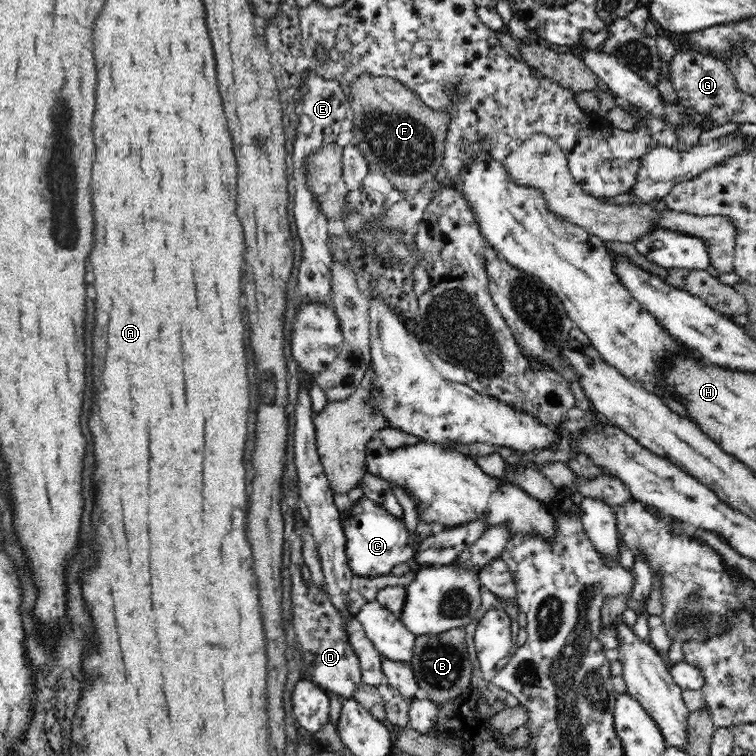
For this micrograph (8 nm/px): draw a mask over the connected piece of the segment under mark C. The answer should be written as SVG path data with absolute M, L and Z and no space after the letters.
M366 497L357 500L347 515L348 518L341 521L346 535L349 567L355 576L376 578L390 575L394 566L414 559L418 540L410 535L403 518L395 517Z

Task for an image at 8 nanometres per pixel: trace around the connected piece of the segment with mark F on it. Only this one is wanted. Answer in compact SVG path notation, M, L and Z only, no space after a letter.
M360 74L354 82L350 82L348 105L352 106L353 115L356 116L353 118L356 128L352 132L357 147L368 162L378 164L394 189L408 193L422 191L426 182L436 177L445 155L445 138L450 120L448 110L434 110L397 79L373 74Z

